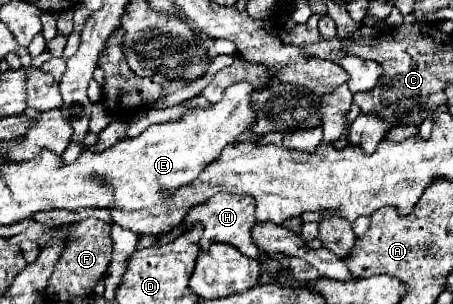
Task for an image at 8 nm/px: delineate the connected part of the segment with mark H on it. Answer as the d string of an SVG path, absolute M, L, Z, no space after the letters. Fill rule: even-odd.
M218 193L210 201L194 207L190 211L190 217L194 215L192 223L202 223L204 225L204 235L200 237L200 247L208 249L212 243L228 243L234 245L242 255L256 259L260 249L252 241L252 229L256 225L254 217L254 197L250 195L230 195L230 193Z

